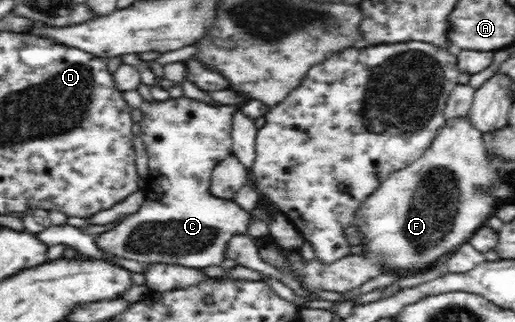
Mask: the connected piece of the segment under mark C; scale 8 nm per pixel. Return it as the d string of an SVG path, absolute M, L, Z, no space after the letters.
M185 95L179 98L171 98L166 100L166 102L156 101L154 104L151 102L148 104L145 102L142 106L142 111L146 112L147 118L144 119L144 122L140 122L140 130L142 131L141 138L142 142L145 145L145 150L149 156L149 175L147 179L149 180L145 189L147 202L143 207L138 210L135 214L129 215L127 218L124 218L122 222L110 226L108 230L104 232L98 232L95 235L95 245L102 250L111 254L112 256L119 256L119 258L124 258L128 261L133 261L142 266L152 263L164 263L168 262L169 264L180 264L181 266L186 266L190 268L206 268L209 266L218 266L224 259L222 259L222 249L224 248L224 243L234 234L234 232L246 232L248 228L248 223L250 222L250 214L242 210L240 206L234 204L230 200L220 199L218 196L215 196L212 193L212 172L216 165L225 158L228 158L232 155L233 152L233 142L232 142L232 109L238 109L234 106L226 105L209 105L200 100L195 100L188 98Z

